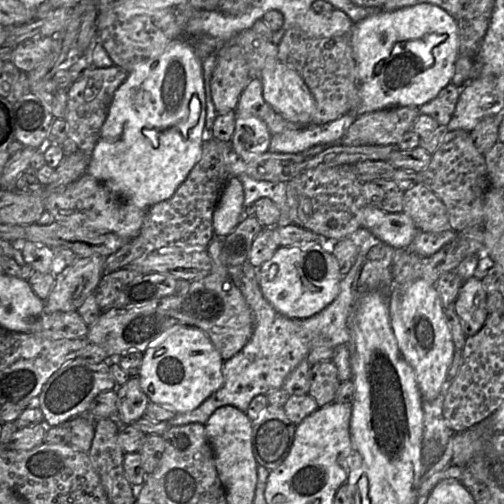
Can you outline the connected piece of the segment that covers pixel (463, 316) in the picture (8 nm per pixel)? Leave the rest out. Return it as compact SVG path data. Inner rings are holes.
M472 276L462 283L453 305L465 336L475 335L485 324L486 297L481 279Z

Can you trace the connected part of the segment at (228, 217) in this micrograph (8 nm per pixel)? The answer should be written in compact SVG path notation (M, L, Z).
M229 177L212 215L212 229L217 237L227 236L240 222L243 189L236 177Z

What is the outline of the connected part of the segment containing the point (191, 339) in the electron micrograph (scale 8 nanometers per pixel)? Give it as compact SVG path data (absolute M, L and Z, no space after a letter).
M174 325L143 353L138 378L149 401L176 413L186 413L198 408L223 386L224 362L201 329Z

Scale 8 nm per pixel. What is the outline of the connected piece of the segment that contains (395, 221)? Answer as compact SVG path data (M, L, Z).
M368 205L363 209L362 227L395 249L406 249L420 232L413 220L403 211L388 213Z

